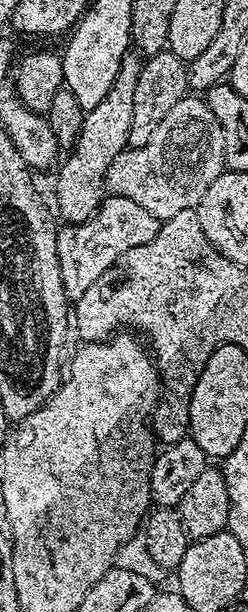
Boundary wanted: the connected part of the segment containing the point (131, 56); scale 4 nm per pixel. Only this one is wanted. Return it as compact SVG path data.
M129 53L122 57L122 65L118 69L118 77L114 77L110 93L106 93L106 97L102 97L102 101L98 101L98 105L94 105L94 109L85 114L78 141L67 152L68 160L64 164L59 164L60 172L56 175L56 207L60 210L65 224L85 223L90 217L94 217L94 213L106 198L106 180L110 165L114 157L118 157L118 153L122 153L128 147L130 120L134 113L134 88L138 86L141 66L142 59L139 54Z

